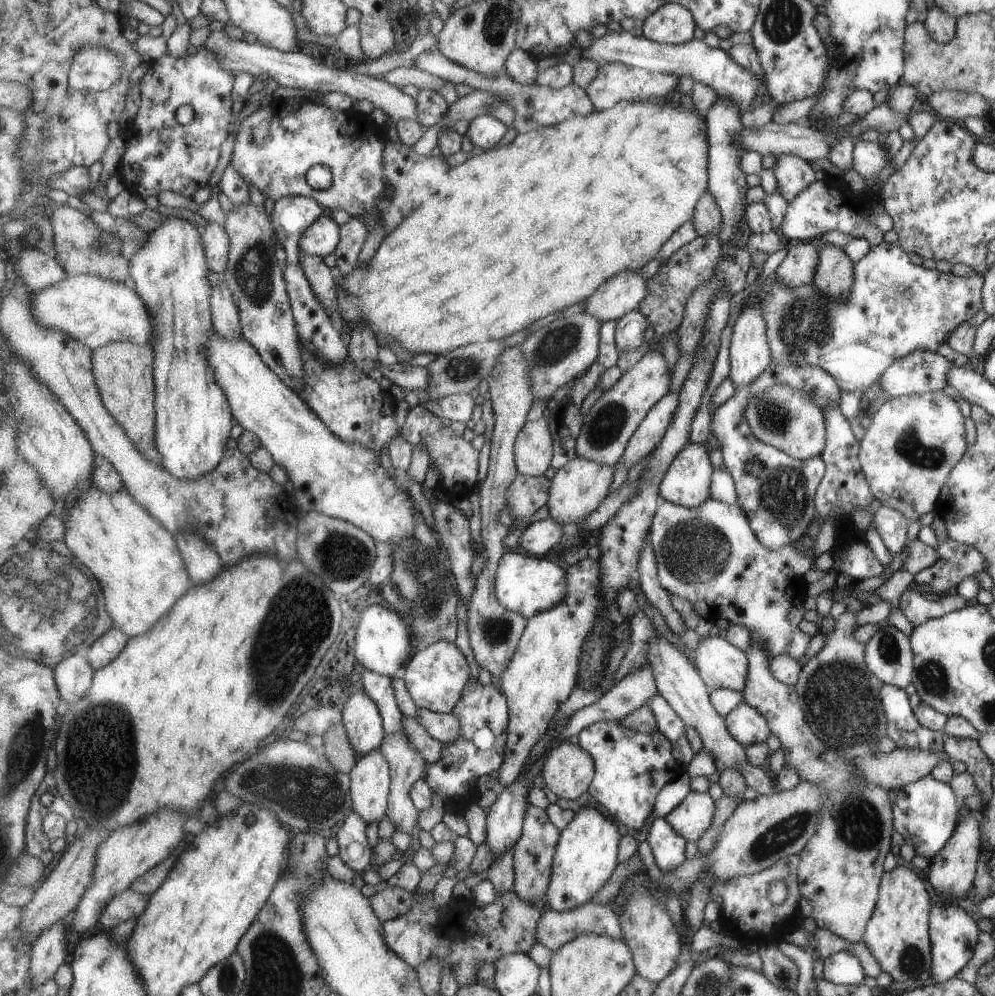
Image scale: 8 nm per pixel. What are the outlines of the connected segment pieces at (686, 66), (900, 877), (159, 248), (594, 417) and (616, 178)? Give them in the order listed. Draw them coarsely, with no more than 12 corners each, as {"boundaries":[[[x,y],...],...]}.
{"boundaries":[[[621,29],[582,58],[690,76],[746,114],[765,79],[703,39],[668,45]],[[905,866],[881,876],[862,940],[892,980],[929,972],[932,902]],[[169,217],[131,257],[153,322],[156,443],[188,481],[234,414],[208,350],[202,233]],[[656,348],[584,415],[578,456],[617,465],[669,394]],[[665,98],[448,172],[338,284],[414,355],[658,259],[710,190]]]}

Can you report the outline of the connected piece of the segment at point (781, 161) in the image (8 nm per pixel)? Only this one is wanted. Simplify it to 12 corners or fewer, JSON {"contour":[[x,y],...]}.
{"contour":[[776,156],[772,172],[786,202],[815,182],[802,158]]}

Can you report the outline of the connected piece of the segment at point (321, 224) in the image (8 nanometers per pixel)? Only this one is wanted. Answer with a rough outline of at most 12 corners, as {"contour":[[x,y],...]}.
{"contour":[[330,213],[301,238],[305,253],[325,258],[338,247],[341,225]]}

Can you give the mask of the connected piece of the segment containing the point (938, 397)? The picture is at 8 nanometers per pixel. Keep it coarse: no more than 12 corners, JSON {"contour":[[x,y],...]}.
{"contour":[[953,396],[886,399],[859,441],[875,503],[935,511],[965,434]]}

